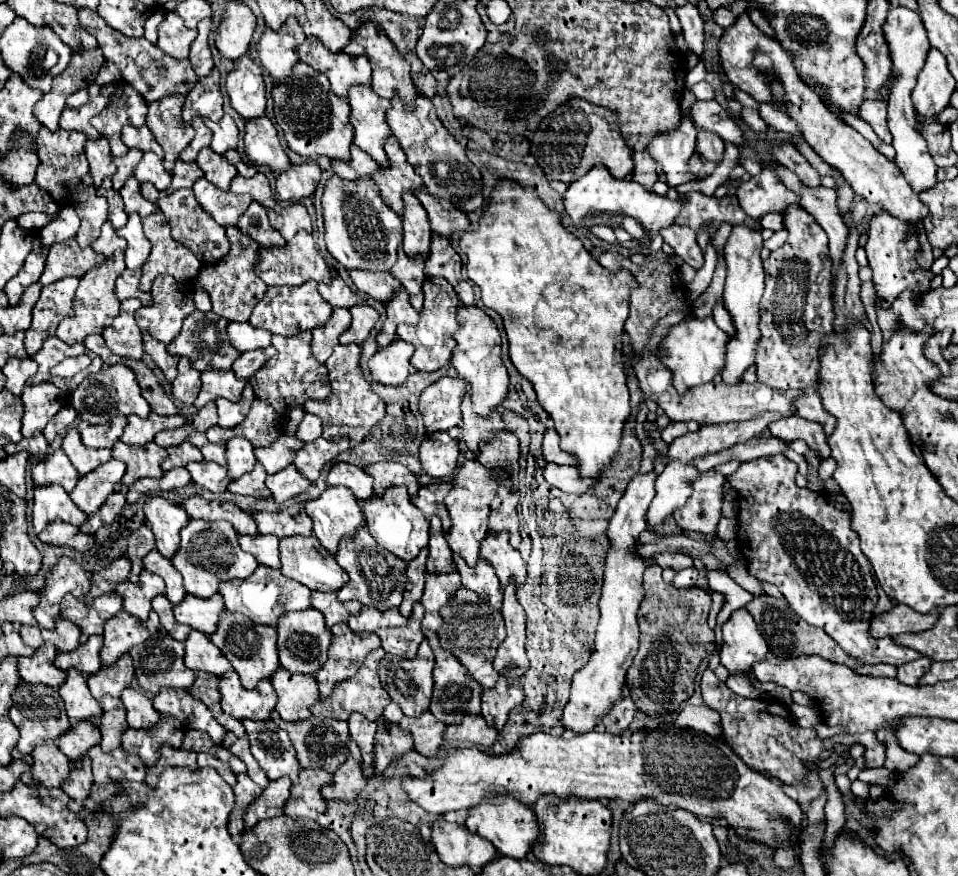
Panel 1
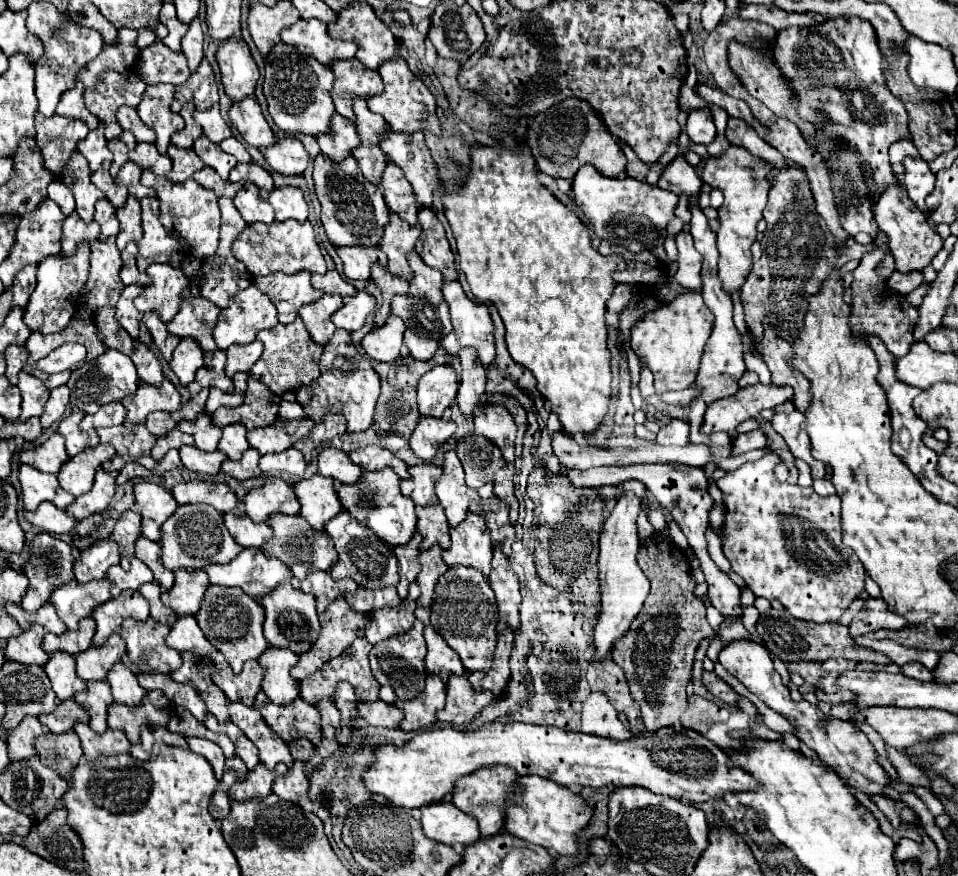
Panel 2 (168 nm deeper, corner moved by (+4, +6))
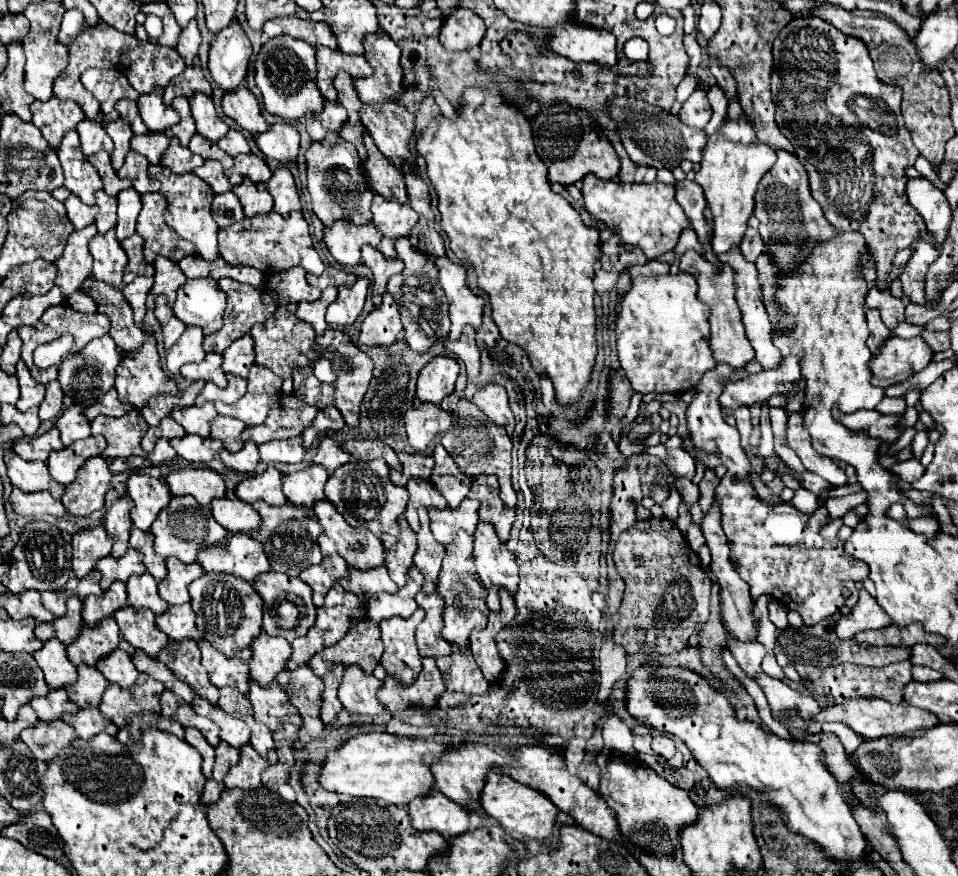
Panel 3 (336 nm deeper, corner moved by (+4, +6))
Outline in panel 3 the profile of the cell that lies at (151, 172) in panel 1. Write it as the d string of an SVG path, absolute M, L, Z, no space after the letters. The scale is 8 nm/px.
M147 133L143 137L133 137L131 139L131 149L145 155L151 165L159 165L163 153L169 147L169 137L159 135L159 133Z

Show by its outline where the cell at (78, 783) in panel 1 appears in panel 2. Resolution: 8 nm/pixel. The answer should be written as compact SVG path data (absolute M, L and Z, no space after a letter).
M73 731L55 735L55 733L45 733L43 737L35 739L35 749L45 767L55 769L61 773L65 779L69 779L71 771L79 765L83 757L81 741Z

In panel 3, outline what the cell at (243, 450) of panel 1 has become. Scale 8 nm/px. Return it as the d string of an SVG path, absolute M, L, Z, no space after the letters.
M215 417L215 421L211 423L211 437L219 439L223 443L223 447L231 453L237 453L243 449L243 439L241 433L247 425L243 425L243 421L235 419L235 417Z

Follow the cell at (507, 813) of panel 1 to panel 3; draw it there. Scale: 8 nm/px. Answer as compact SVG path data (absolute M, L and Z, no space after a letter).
M463 745L463 749L455 749L455 753L447 753L447 757L443 757L439 765L435 765L435 785L441 793L451 797L453 803L469 811L473 803L479 805L487 775L493 769L493 765L499 761L501 757L497 753L491 753L491 749L483 749L483 745Z

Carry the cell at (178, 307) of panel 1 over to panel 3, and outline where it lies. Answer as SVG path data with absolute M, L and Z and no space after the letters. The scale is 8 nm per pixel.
M157 257L155 263L155 283L151 287L151 295L165 295L169 303L175 301L175 293L177 289L187 281L187 277L183 277L183 271L179 269L177 263L169 261L167 257Z

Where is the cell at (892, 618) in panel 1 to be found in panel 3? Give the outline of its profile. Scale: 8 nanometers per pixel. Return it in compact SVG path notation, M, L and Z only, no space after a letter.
M861 589L857 605L837 621L835 633L837 633L837 637L847 639L847 637L855 637L855 633L859 633L859 631L883 629L891 623L893 621L887 617L887 613L883 613L883 609L879 609L875 597L871 597L865 589Z

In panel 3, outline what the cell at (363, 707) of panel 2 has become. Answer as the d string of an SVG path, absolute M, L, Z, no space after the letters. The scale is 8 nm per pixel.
M355 667L345 669L345 677L339 687L339 701L349 713L379 715L385 711L383 703L377 699L379 687L381 681L377 681L373 675L363 677L363 673L359 673Z

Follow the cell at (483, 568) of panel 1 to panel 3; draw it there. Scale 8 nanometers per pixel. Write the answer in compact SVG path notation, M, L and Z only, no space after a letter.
M465 499L463 505L455 511L451 511L451 509L443 509L443 511L433 509L433 511L429 511L433 537L439 543L453 543L459 531L465 531L473 537L475 531L477 531L477 525L479 525L477 509L479 509L479 501Z

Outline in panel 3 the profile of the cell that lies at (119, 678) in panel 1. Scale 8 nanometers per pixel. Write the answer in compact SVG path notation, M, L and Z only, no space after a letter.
M113 617L103 621L99 629L87 629L83 627L83 633L79 635L77 641L67 645L67 655L69 661L79 667L79 665L89 665L95 667L103 657L107 657L111 651L117 649L119 645L119 627Z

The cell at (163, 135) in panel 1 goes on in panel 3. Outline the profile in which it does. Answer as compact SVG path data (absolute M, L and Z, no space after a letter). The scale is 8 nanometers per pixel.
M155 89L139 97L139 115L151 133L165 133L165 129L179 123L179 113L173 107L163 105L163 89Z

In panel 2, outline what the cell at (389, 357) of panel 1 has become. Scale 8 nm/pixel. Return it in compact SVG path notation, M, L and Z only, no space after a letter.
M389 315L383 327L375 327L361 339L361 347L375 361L391 363L399 357L399 349L403 345L405 325L397 315Z

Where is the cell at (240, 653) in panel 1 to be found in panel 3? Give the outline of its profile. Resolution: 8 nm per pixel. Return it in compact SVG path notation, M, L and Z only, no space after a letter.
M203 573L199 581L189 585L191 607L197 615L197 627L215 649L225 653L227 657L235 657L239 651L251 647L253 639L261 633L261 617L263 617L263 601L259 593L255 593L253 585L235 579L223 577L223 573Z

